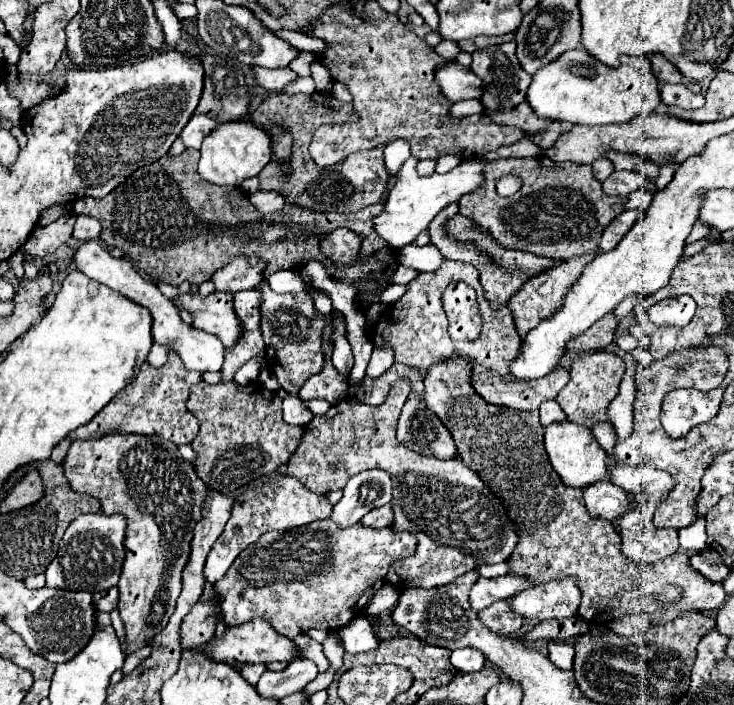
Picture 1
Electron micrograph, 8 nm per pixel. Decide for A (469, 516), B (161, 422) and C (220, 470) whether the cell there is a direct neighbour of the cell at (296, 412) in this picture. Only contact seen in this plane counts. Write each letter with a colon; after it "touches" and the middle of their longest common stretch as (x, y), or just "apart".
A: touches (310, 421)
B: apart
C: touches (286, 420)

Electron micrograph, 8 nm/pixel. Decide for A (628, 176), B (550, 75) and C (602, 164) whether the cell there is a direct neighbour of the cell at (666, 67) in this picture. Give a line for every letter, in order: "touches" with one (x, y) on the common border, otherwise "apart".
A: apart
B: touches (652, 69)
C: apart

